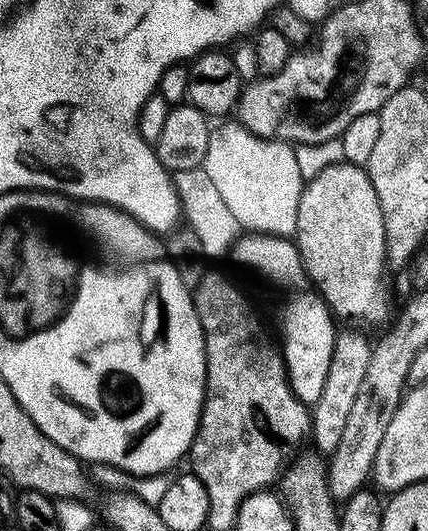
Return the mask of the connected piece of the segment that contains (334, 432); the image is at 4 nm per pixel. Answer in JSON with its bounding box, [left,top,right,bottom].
[311,328,373,456]

